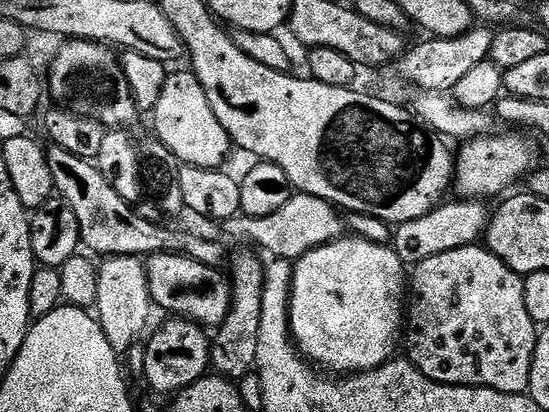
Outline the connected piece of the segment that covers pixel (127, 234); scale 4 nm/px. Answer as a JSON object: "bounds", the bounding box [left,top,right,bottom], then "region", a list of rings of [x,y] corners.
{"bounds":[52,152,226,268],"region":[[[65,152],[59,153],[59,155],[59,158],[55,157],[52,162],[54,189],[60,195],[61,201],[68,203],[72,208],[72,212],[76,212],[76,220],[80,224],[80,232],[82,233],[81,245],[87,251],[95,250],[96,253],[102,254],[101,256],[128,256],[129,254],[149,256],[163,252],[173,252],[175,254],[184,254],[200,264],[208,264],[215,268],[223,265],[221,262],[226,258],[226,250],[220,243],[213,242],[210,238],[197,238],[194,234],[185,234],[182,230],[165,230],[164,227],[158,226],[157,221],[141,219],[135,207],[126,202],[120,192],[116,192],[116,188],[112,188],[112,184],[108,184],[108,180],[99,172],[93,161],[86,161]]]}

